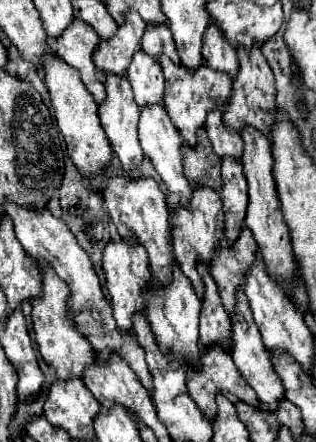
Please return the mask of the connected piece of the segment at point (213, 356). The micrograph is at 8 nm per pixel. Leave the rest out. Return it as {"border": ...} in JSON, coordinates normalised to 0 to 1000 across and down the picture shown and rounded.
{"border":[[[677,785],[677,790],[646,794],[633,817],[639,817],[639,835],[627,844],[614,844],[608,835],[595,835],[595,885],[601,885],[601,898],[614,903],[614,912],[627,916],[627,925],[646,934],[646,943],[658,952],[671,952],[671,939],[684,939],[684,894],[690,889],[728,889],[734,898],[747,898],[753,907],[785,912],[791,921],[823,921],[823,907],[810,903],[810,889],[759,853],[759,844],[753,844],[753,835],[747,835],[728,799],[715,799],[696,785]]]}

